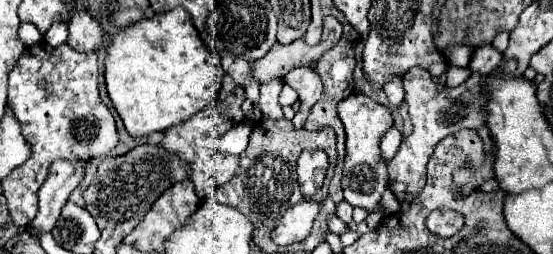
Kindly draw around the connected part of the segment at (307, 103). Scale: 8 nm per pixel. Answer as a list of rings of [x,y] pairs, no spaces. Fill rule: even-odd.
[[[300,66],[300,68],[290,70],[290,74],[284,78],[284,82],[290,84],[300,94],[300,102],[302,102],[300,112],[292,118],[294,128],[300,130],[300,128],[304,128],[310,108],[322,96],[322,80],[320,80],[320,74],[316,72],[316,68]]]

